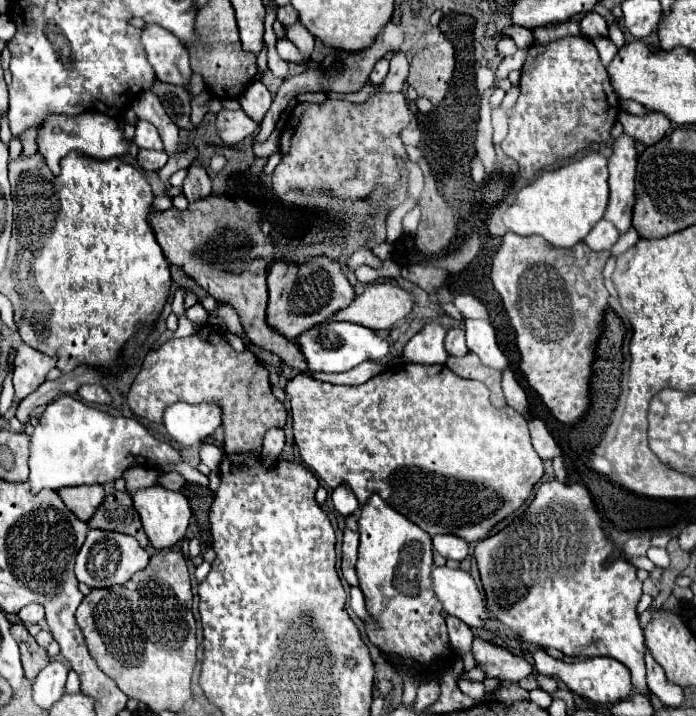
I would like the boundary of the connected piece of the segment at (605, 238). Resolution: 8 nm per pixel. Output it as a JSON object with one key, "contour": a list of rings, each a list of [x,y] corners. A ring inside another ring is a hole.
{"contour":[[[600,220],[600,222],[588,232],[588,236],[584,238],[584,242],[586,242],[592,250],[600,252],[600,250],[610,250],[612,244],[618,240],[618,236],[620,236],[620,232],[616,232],[616,226],[614,226],[614,224],[608,224],[606,220]]]}

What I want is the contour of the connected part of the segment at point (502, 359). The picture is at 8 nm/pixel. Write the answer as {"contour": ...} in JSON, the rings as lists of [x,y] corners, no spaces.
{"contour":[[[466,320],[466,344],[468,350],[478,354],[480,362],[484,366],[504,370],[508,366],[508,358],[496,344],[496,334],[494,328],[490,326],[488,320]]]}

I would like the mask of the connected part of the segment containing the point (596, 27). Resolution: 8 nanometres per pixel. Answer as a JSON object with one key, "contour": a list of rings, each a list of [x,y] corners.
{"contour":[[[589,12],[580,22],[581,31],[586,36],[608,36],[608,25],[605,19],[594,12]]]}

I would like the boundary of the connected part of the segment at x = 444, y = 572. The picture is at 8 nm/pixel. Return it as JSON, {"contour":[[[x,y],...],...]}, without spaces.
{"contour":[[[436,566],[432,572],[434,590],[450,616],[458,616],[470,628],[482,628],[486,620],[486,604],[474,578],[448,566]]]}

